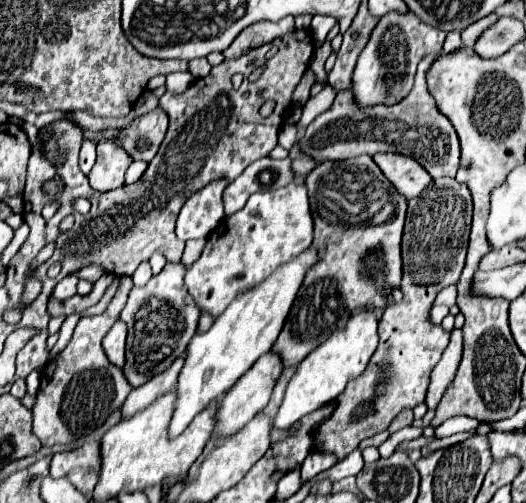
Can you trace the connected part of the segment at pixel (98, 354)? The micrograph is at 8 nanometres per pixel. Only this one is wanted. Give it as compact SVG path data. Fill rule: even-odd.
M122 276L118 292L114 294L108 308L98 316L80 318L70 344L64 348L62 354L58 354L52 362L44 366L40 392L32 408L34 414L32 432L40 438L44 446L70 444L90 434L92 430L102 426L106 418L124 404L128 392L132 390L130 384L124 380L122 370L110 364L110 360L102 350L102 338L120 318L132 286L134 286L132 276Z

